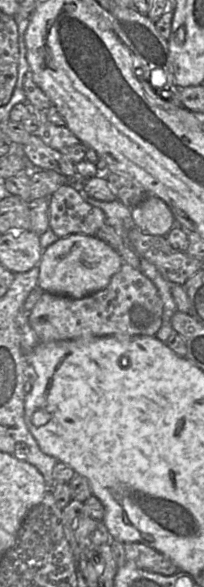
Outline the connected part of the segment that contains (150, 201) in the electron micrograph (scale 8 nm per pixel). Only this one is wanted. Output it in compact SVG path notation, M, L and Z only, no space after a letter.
M153 195L132 207L131 215L136 227L149 235L166 236L176 224L167 204Z

